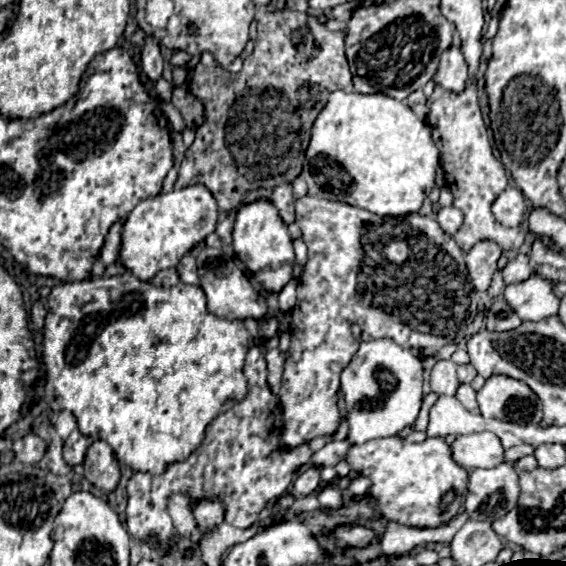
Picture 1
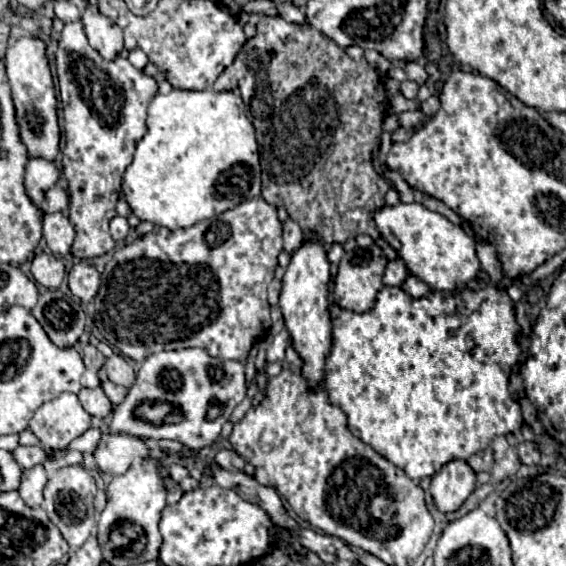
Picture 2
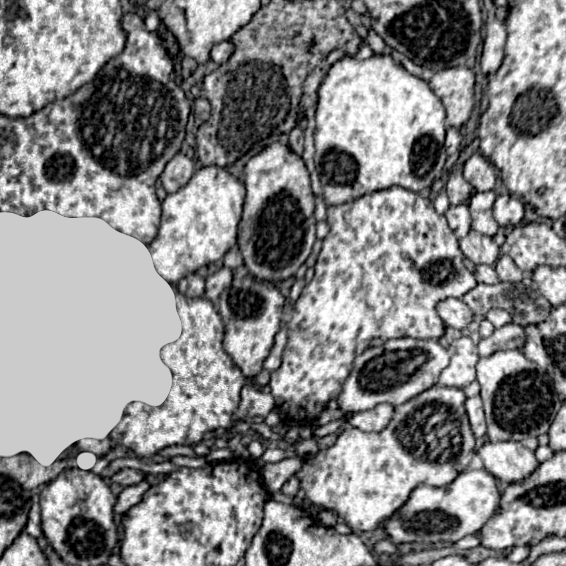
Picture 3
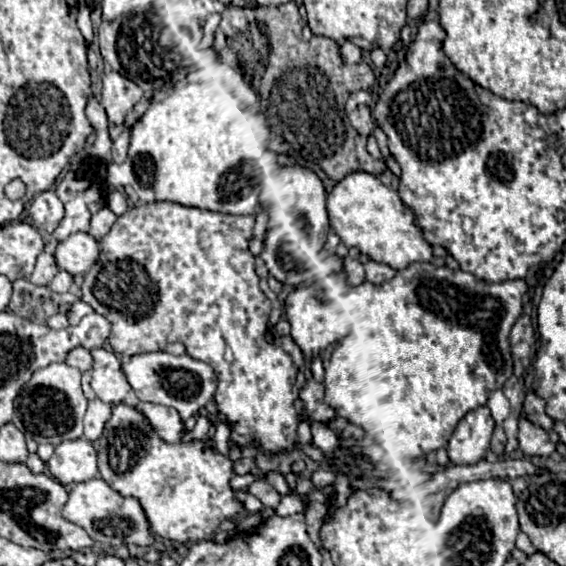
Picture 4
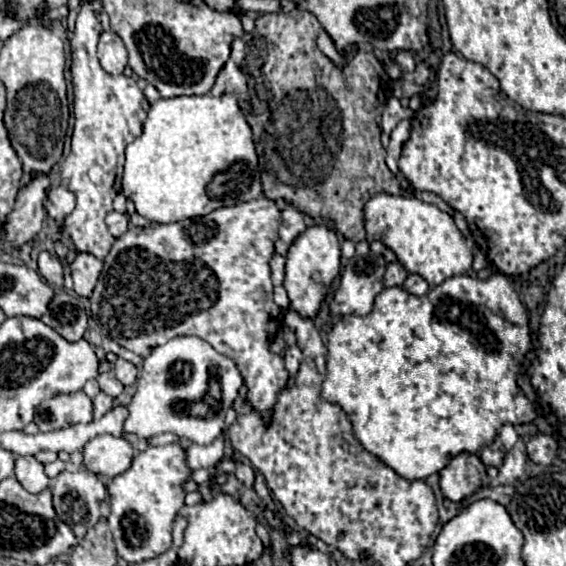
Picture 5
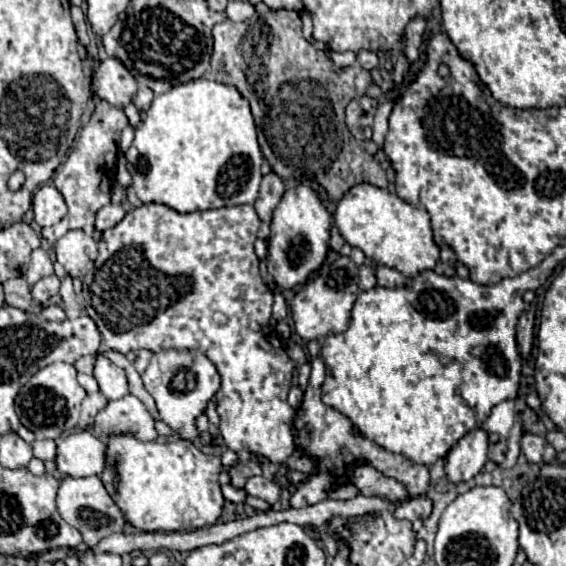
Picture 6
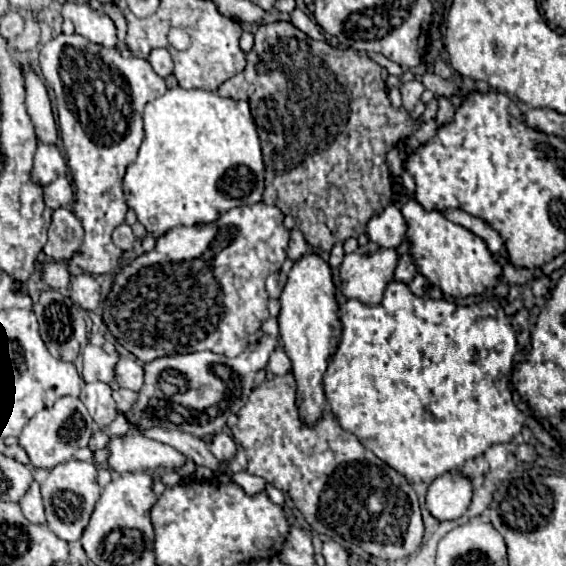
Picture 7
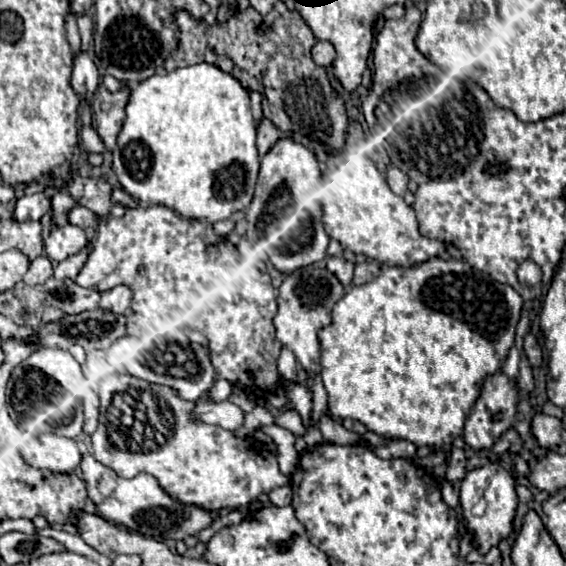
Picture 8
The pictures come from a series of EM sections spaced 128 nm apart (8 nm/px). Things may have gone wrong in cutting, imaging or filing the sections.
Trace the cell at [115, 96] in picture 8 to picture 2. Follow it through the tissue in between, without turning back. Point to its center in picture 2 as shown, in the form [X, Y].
[105, 37]

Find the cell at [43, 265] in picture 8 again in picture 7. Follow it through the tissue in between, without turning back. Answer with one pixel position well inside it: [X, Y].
[56, 275]

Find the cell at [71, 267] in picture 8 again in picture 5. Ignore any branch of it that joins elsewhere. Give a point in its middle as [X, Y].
[19, 290]

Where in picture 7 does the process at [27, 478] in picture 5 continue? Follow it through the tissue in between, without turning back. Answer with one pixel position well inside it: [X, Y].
[32, 507]

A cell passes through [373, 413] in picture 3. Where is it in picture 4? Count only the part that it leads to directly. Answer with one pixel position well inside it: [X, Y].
[167, 422]

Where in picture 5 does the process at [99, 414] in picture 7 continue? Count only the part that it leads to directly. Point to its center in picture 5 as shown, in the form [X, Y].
[103, 403]

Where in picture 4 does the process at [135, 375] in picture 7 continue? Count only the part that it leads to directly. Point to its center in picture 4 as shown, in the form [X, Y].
[107, 382]

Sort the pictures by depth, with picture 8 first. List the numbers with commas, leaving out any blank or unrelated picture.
8, 3, 4, 6, 1, 5, 2, 7

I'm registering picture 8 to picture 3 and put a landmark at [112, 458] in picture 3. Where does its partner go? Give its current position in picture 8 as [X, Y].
[458, 459]

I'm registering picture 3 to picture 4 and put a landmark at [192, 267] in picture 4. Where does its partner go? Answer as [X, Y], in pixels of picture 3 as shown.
[374, 257]

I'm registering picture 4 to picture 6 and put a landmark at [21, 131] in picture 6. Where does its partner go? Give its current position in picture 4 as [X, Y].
[23, 136]

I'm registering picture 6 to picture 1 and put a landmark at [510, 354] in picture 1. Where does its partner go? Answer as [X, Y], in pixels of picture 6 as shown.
[47, 351]

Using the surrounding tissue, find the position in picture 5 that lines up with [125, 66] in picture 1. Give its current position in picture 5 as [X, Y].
[444, 66]

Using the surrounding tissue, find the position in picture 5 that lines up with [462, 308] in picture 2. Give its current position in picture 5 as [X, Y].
[466, 305]

